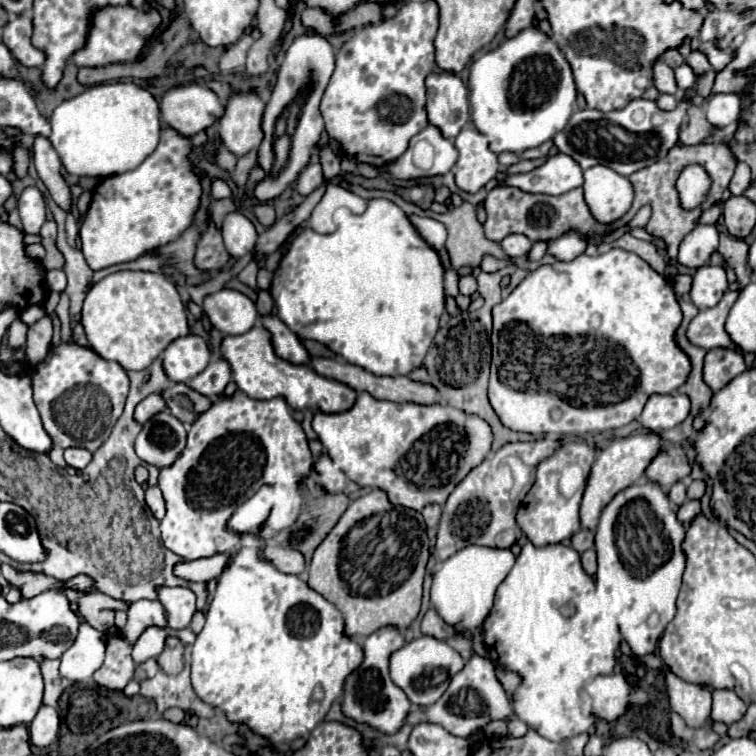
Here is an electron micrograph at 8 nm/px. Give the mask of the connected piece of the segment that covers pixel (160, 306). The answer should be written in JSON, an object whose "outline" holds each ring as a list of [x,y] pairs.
{"outline":[[[117,271],[113,275],[107,275],[99,283],[91,287],[91,291],[85,297],[81,321],[85,327],[85,335],[89,345],[105,359],[105,361],[117,361],[123,369],[147,369],[165,349],[171,341],[189,335],[187,327],[187,315],[185,307],[181,303],[181,297],[175,289],[175,285],[163,275],[163,273],[145,273],[145,271]]]}

